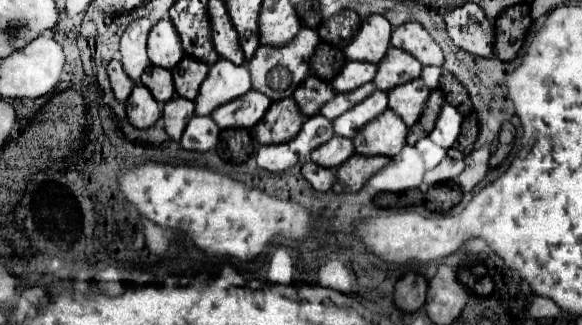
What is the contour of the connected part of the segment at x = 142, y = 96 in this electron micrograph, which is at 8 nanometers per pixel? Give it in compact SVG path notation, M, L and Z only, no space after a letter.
M136 85L126 101L126 117L136 129L146 129L162 115L160 105L144 85Z

